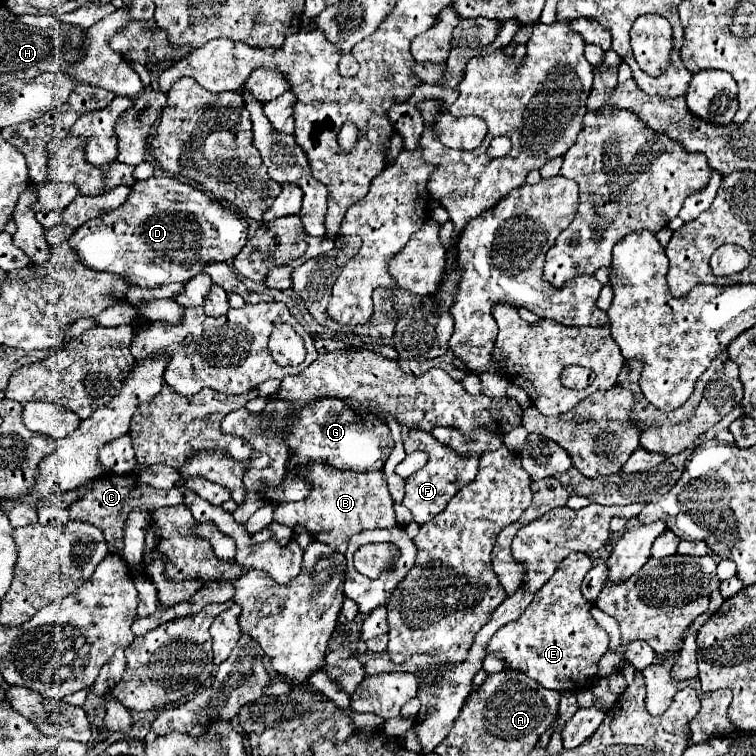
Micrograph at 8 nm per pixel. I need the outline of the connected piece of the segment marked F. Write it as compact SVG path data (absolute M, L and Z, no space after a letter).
M420 429L408 431L408 435L404 439L404 451L406 451L406 455L410 455L412 451L428 453L428 463L406 479L406 495L402 501L412 511L414 521L420 525L426 521L432 521L446 507L446 503L454 497L454 493L458 493L458 489L462 489L464 485L474 481L474 477L478 473L480 455L462 457L462 455L454 453L454 449L446 449L438 439L434 439L430 433L422 433Z

